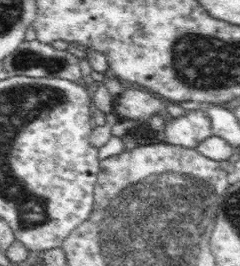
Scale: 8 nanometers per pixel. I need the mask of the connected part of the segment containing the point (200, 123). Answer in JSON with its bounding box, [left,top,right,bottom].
[165,110,212,149]

